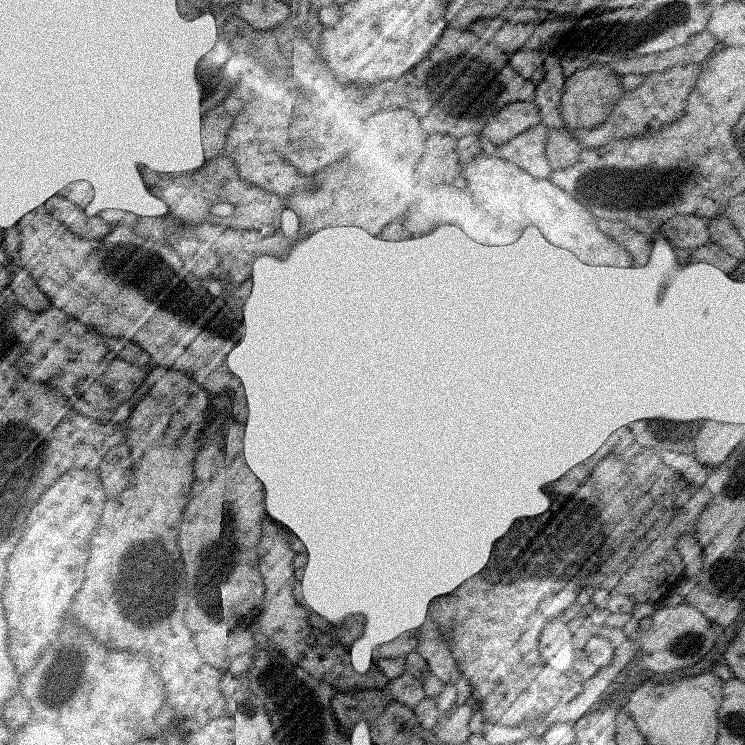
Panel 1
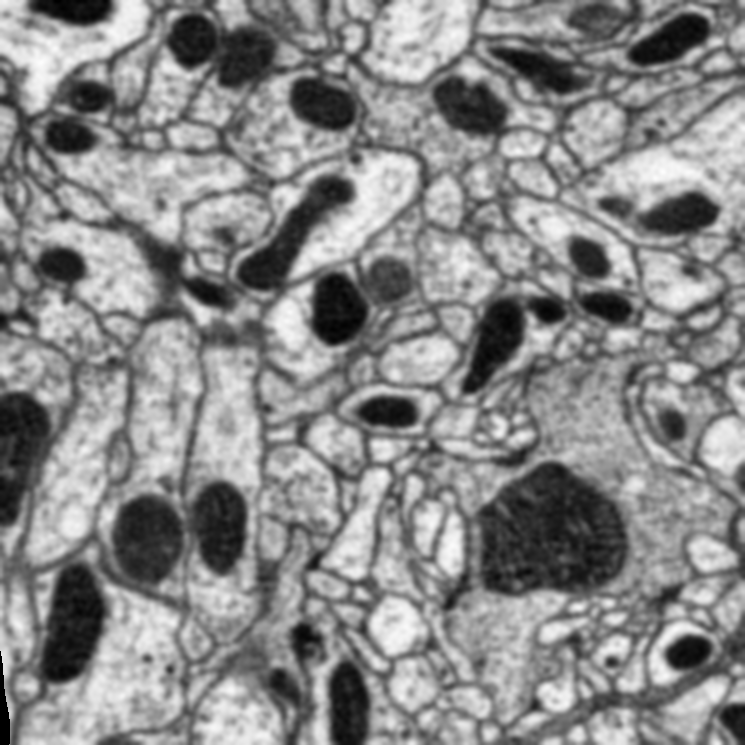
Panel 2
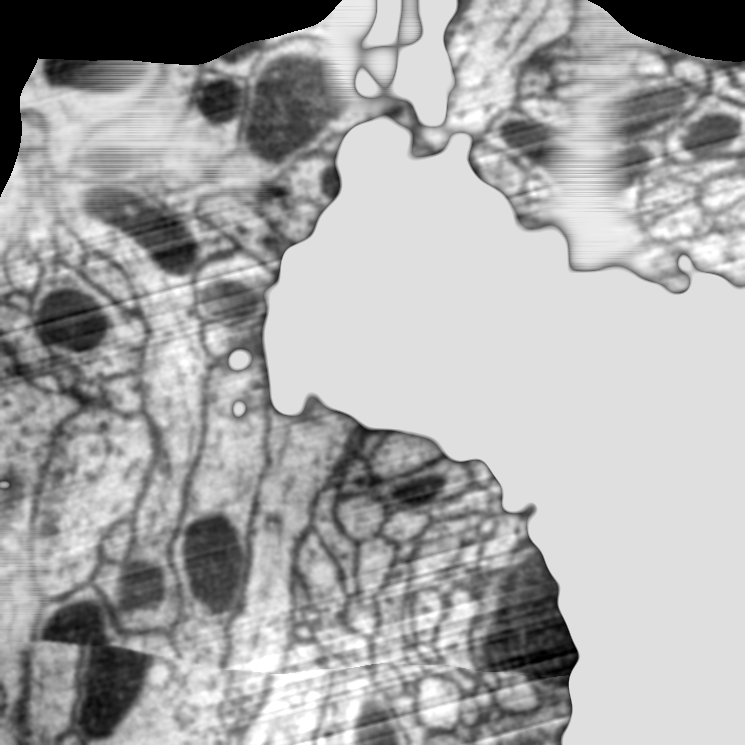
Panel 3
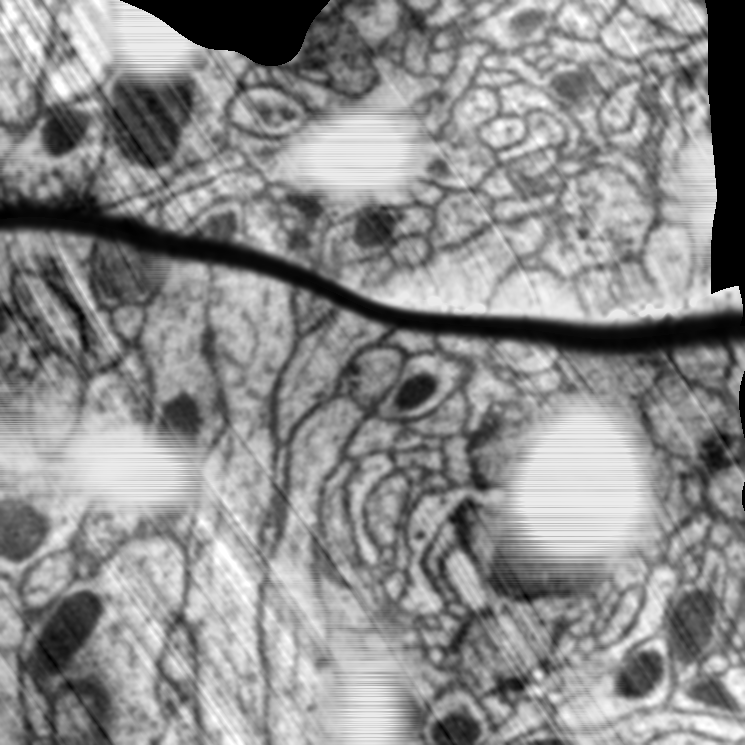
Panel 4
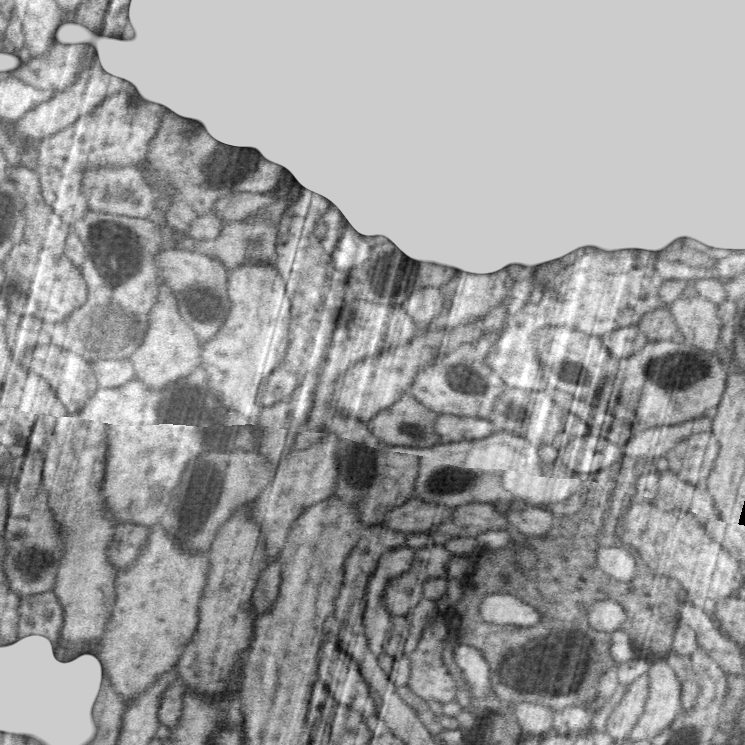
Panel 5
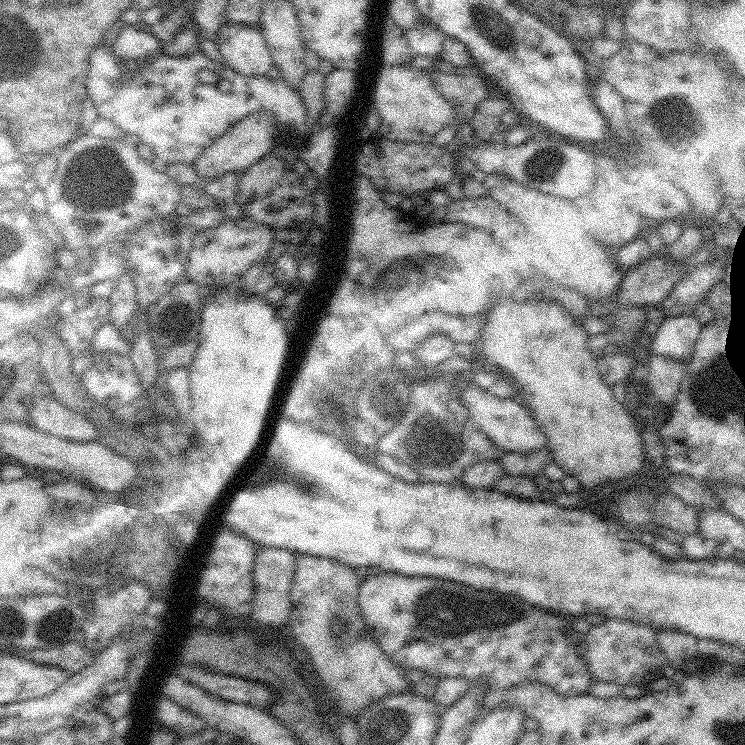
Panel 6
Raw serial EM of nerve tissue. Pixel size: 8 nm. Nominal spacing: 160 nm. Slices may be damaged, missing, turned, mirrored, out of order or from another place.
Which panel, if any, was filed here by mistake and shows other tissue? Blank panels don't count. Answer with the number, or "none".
6

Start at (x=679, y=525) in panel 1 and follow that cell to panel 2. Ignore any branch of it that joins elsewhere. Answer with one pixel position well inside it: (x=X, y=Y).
(x=622, y=529)

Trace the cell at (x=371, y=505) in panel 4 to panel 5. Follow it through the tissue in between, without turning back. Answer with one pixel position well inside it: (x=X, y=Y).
(x=403, y=593)

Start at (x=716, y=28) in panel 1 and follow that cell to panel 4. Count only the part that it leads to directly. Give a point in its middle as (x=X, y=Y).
(x=626, y=35)

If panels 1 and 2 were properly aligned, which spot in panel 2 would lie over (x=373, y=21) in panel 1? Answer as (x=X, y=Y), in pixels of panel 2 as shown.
(x=387, y=43)

